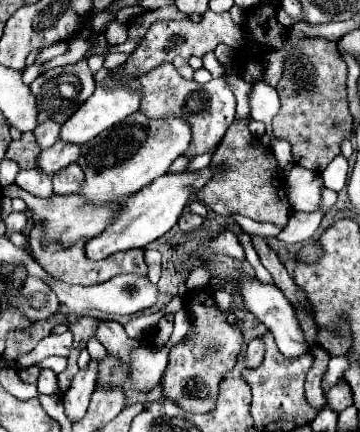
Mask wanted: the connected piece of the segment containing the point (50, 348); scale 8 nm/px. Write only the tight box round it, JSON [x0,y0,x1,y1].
[17,331,73,367]

